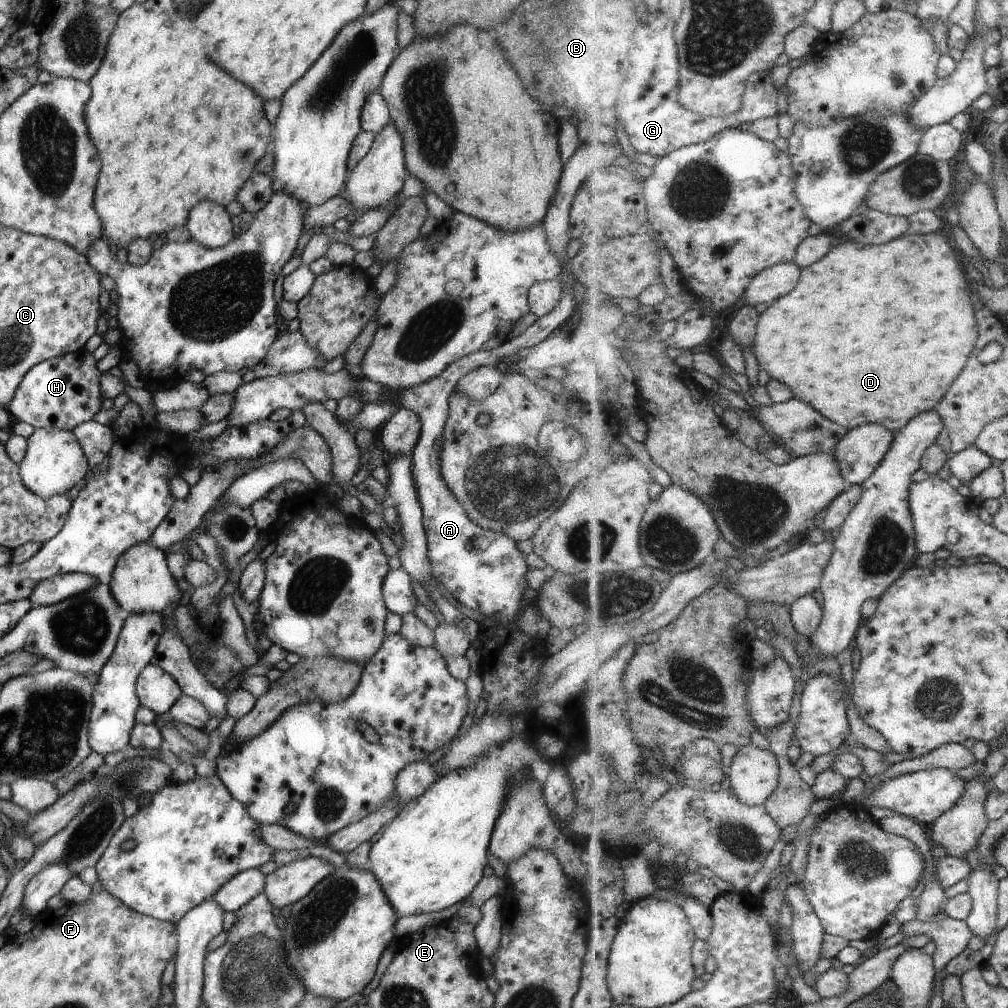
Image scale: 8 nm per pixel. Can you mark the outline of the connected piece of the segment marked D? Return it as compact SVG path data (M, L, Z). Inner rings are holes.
M939 231L928 235L909 233L885 246L862 245L857 241L845 241L835 245L821 260L802 268L797 286L789 294L772 302L760 315L752 348L759 368L765 369L773 379L784 382L793 391L795 399L808 402L823 416L841 426L854 429L864 424L878 424L894 434L902 431L916 416L932 411L944 399L952 384L965 370L979 340L980 328L973 310L975 306L969 296L971 288L967 286L967 274L963 262L959 262L959 255L955 244L951 244Z

